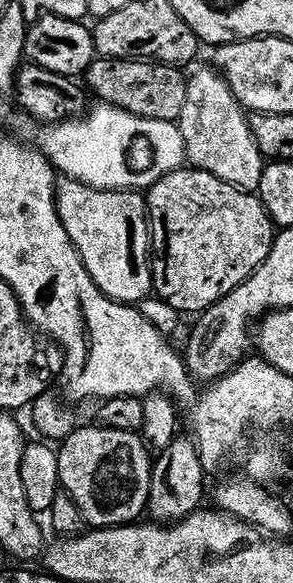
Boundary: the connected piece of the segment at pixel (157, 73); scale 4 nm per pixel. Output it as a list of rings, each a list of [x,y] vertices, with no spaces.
[[[102,59],[100,63],[88,73],[87,77],[89,77],[91,83],[95,84],[95,88],[99,93],[113,94],[118,107],[127,109],[128,112],[139,118],[160,120],[162,122],[180,121],[187,102],[187,80],[184,75],[181,77],[177,73],[180,71],[176,67],[156,62],[114,62],[107,59]]]

